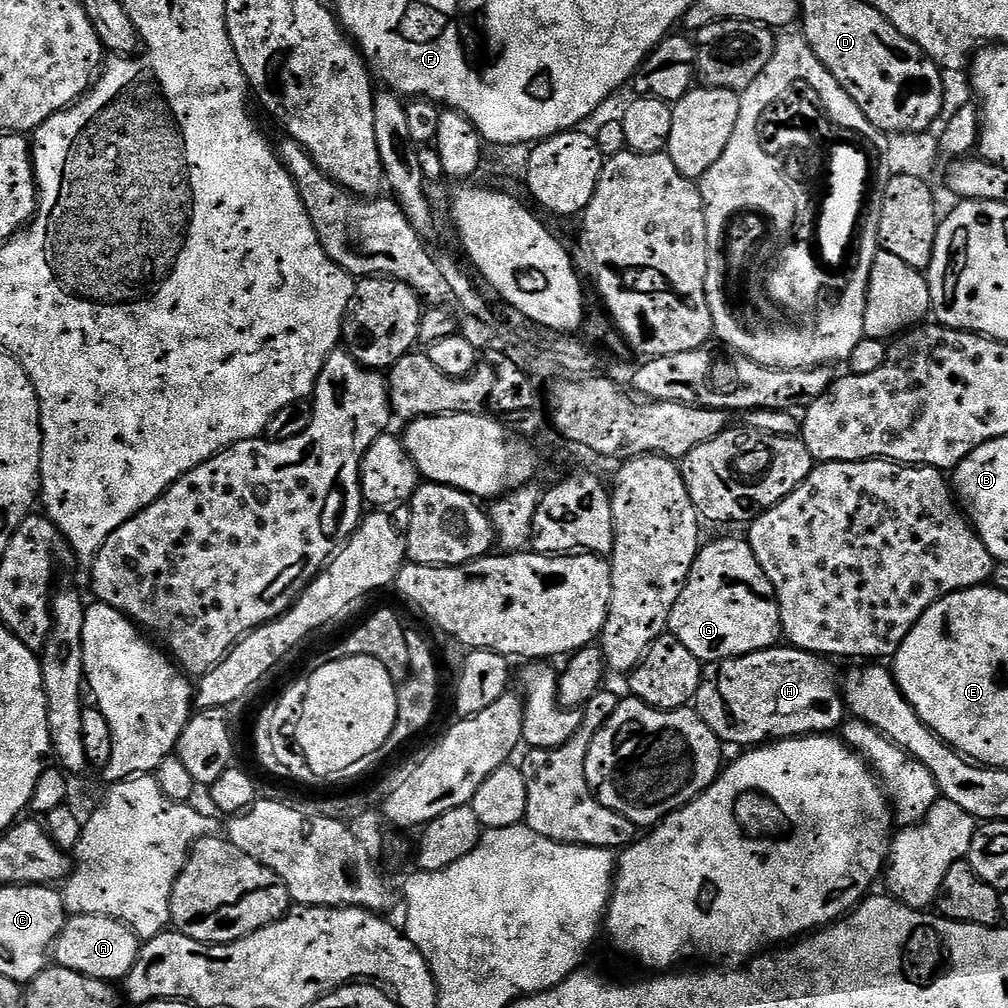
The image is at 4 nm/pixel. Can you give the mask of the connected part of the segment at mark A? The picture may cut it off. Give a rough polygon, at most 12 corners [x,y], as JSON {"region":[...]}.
{"region":[[73,915],[59,967],[120,982],[141,937],[109,916]]}

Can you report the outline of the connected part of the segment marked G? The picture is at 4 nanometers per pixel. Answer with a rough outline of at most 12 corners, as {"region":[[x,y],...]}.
{"region":[[747,539],[705,543],[668,619],[694,658],[781,643]]}

